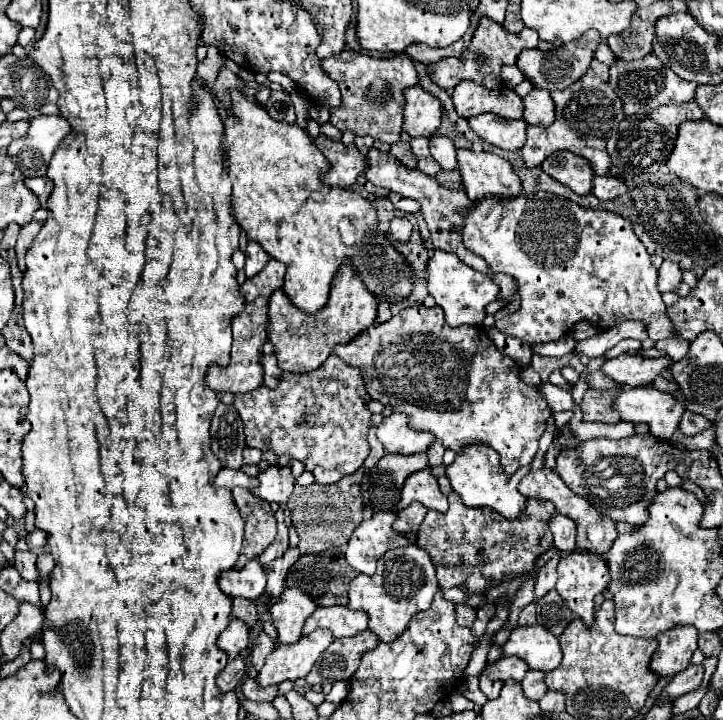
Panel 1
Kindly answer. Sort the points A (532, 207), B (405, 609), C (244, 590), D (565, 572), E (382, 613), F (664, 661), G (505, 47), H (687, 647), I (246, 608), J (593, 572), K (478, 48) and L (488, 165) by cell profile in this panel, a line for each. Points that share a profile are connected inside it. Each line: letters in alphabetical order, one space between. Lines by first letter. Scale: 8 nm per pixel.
A
B E
C
D J
F H
G K
I
L

